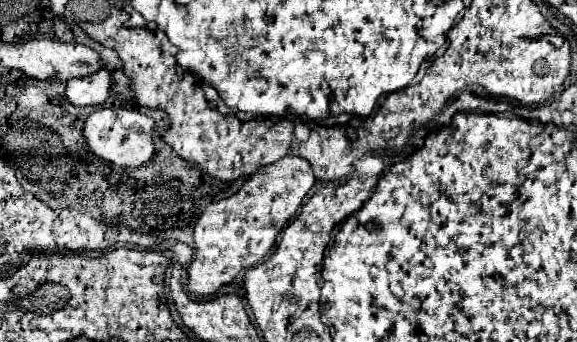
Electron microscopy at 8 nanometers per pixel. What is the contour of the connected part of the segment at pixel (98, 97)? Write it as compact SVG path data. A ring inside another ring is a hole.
M101 68L95 74L67 80L65 96L73 106L99 106L107 100L109 86L111 86L111 74L107 68Z

